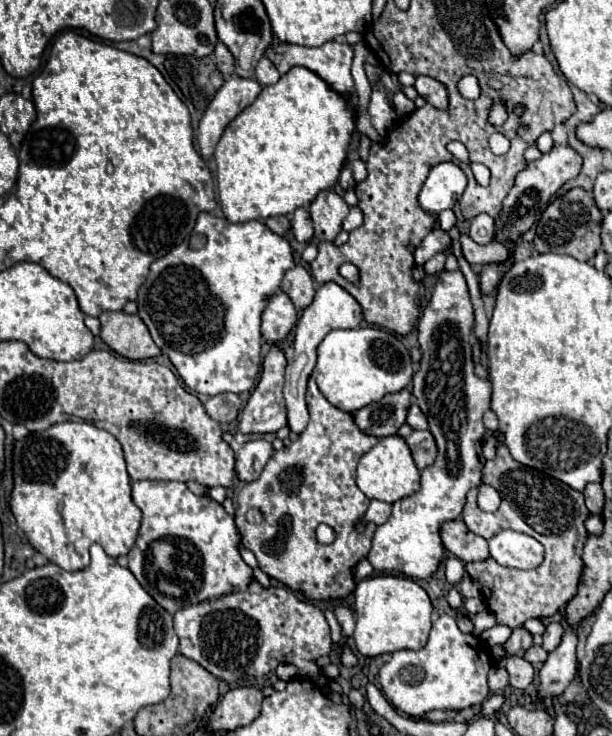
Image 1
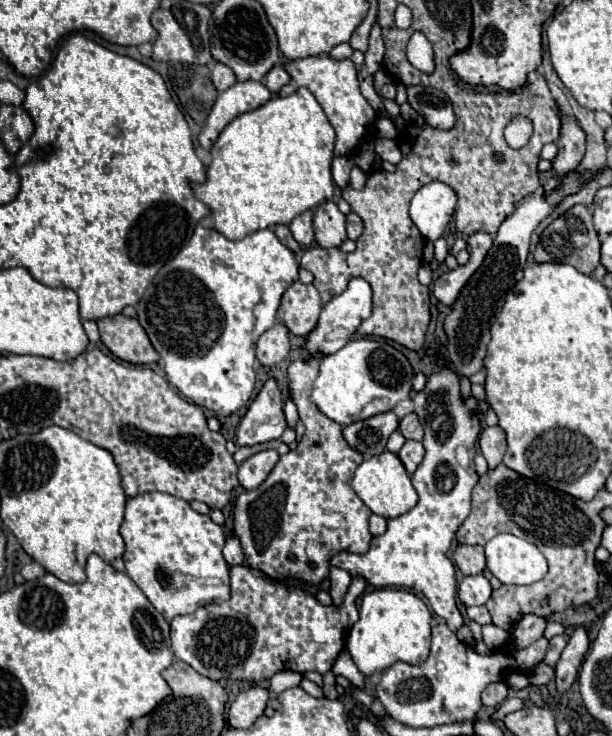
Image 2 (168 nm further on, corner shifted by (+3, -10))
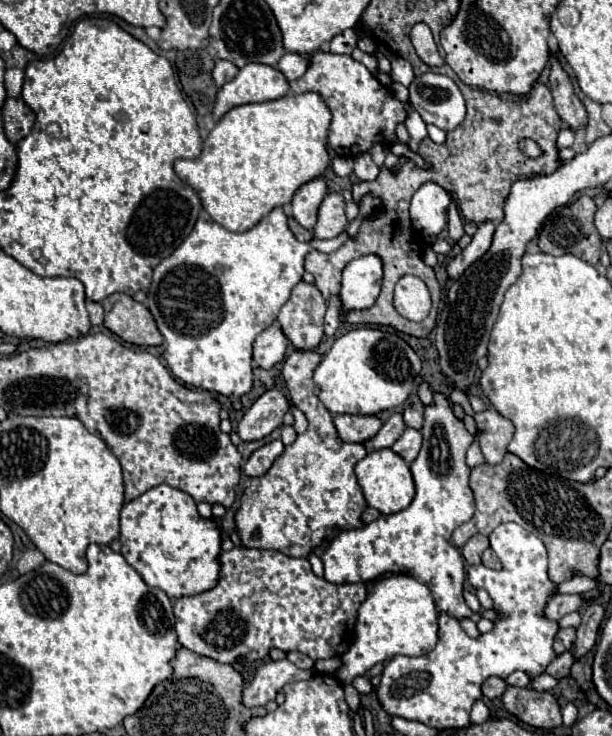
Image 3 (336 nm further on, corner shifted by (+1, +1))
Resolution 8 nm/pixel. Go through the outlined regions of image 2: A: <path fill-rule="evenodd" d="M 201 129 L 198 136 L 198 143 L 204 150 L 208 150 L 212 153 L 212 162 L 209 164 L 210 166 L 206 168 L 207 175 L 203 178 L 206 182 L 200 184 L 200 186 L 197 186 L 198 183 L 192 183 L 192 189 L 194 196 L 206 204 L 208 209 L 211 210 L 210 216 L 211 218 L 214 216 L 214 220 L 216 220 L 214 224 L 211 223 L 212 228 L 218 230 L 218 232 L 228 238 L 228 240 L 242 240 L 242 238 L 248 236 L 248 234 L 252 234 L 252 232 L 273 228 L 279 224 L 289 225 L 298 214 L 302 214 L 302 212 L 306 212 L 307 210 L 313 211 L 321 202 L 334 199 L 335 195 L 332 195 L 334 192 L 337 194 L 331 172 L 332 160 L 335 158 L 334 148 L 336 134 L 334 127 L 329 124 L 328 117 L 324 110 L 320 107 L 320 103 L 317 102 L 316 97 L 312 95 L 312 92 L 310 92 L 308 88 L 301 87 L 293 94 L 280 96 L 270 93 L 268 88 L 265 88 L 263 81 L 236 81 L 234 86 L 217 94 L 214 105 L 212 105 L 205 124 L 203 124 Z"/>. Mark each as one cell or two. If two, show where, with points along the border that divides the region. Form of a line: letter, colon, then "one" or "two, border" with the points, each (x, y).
A: two, border (273, 95), (254, 109), (238, 115), (217, 136), (209, 150)

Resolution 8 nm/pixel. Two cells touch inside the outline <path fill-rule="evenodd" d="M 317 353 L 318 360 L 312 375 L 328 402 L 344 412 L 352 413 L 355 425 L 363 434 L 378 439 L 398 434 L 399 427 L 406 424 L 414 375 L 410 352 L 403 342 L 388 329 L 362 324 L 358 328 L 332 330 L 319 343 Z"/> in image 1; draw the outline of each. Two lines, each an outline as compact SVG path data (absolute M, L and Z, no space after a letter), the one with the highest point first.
M362 324L358 328L332 330L318 346L318 360L312 375L328 402L354 413L364 406L411 386L414 375L410 352L388 329Z
M410 388L386 394L381 400L352 413L355 425L363 434L378 439L394 436L399 427L406 424L411 397Z

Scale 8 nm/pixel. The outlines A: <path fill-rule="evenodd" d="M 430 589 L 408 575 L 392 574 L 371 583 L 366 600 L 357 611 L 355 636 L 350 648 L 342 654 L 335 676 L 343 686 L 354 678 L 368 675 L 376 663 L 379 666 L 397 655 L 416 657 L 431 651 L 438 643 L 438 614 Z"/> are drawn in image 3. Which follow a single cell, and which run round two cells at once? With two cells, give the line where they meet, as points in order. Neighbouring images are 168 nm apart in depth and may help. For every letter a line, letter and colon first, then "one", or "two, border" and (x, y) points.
A: one

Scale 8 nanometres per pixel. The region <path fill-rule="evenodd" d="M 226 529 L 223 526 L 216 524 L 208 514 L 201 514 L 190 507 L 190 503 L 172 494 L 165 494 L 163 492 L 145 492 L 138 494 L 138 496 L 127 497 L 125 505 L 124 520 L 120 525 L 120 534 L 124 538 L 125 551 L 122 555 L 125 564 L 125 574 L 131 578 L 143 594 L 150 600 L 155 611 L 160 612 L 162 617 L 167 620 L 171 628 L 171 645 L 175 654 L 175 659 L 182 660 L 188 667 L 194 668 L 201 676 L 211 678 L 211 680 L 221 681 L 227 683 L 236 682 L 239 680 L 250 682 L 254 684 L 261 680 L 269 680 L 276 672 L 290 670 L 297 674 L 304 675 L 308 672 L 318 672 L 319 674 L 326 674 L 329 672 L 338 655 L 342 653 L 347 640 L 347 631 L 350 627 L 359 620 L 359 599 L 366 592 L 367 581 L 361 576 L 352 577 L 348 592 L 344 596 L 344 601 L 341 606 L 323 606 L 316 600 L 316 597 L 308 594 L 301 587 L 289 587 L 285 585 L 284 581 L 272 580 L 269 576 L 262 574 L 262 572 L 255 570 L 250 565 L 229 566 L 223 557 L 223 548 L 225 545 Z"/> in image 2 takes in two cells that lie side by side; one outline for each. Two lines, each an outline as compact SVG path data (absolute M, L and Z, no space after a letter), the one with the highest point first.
M155 491L127 497L124 520L120 525L120 534L126 544L122 555L125 574L138 585L155 611L160 612L168 623L176 616L192 614L199 607L226 601L231 597L231 566L223 557L226 532L208 514L196 512L188 501L172 494Z
M247 564L230 567L230 585L230 599L199 607L192 614L174 617L169 623L172 650L175 659L182 660L201 676L224 683L227 683L226 680L229 683L245 680L251 684L269 680L276 672L284 670L300 675L308 672L324 675L329 672L346 646L346 632L359 620L359 599L369 586L363 577L352 577L342 605L337 607L323 606L301 587L289 587L284 581L272 580Z

